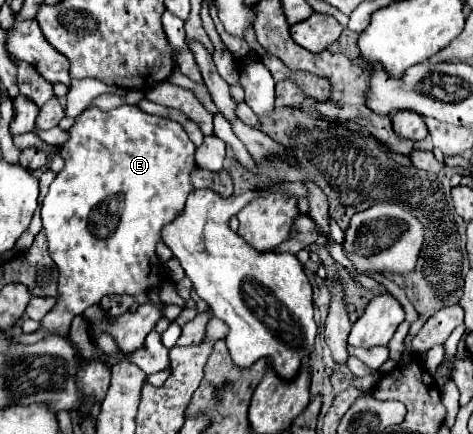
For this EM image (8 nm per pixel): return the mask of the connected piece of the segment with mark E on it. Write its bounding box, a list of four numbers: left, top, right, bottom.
[41,105,195,335]

